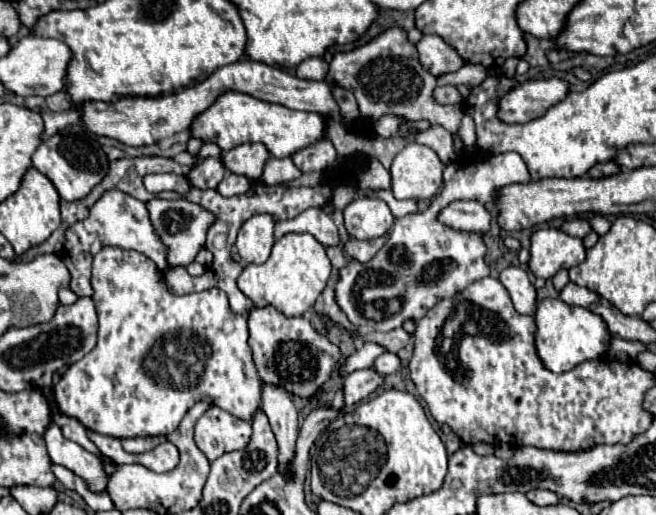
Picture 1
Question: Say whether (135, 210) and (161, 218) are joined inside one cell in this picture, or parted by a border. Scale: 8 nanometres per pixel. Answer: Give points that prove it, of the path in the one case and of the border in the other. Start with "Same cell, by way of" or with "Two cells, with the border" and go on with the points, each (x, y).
Two cells, with the border (146, 204), (154, 233), (158, 234), (162, 243), (166, 246), (166, 261), (169, 261), (169, 268)

